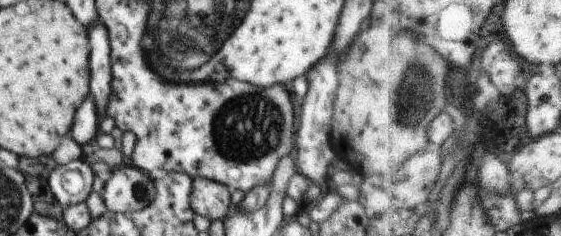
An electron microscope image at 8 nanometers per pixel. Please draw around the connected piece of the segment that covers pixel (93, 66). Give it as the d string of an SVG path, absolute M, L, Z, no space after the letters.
M99 21L88 27L88 40L90 45L90 92L95 97L101 123L107 117L106 105L112 90L110 37L103 22Z

